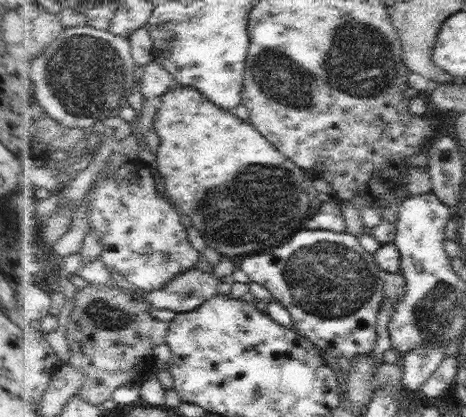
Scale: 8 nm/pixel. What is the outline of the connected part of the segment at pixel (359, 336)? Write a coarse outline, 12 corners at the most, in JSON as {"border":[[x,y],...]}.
{"border":[[308,229],[239,265],[319,349],[378,345],[386,285],[357,235]]}

